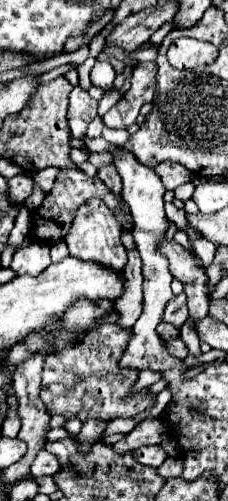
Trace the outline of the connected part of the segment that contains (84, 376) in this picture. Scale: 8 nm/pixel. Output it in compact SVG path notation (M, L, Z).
M105 324L95 330L89 330L83 340L79 340L73 346L65 346L57 354L47 354L45 356L45 366L43 366L43 382L41 382L41 400L47 406L49 416L63 416L67 420L79 418L81 422L87 420L113 420L117 416L121 418L133 418L139 412L149 410L155 404L157 394L149 392L149 388L143 388L141 392L133 392L133 386L139 378L139 372L133 372L133 368L117 368L117 360L121 360L121 352L125 352L125 344L129 342L129 336L133 336L131 328L121 328L117 324Z

